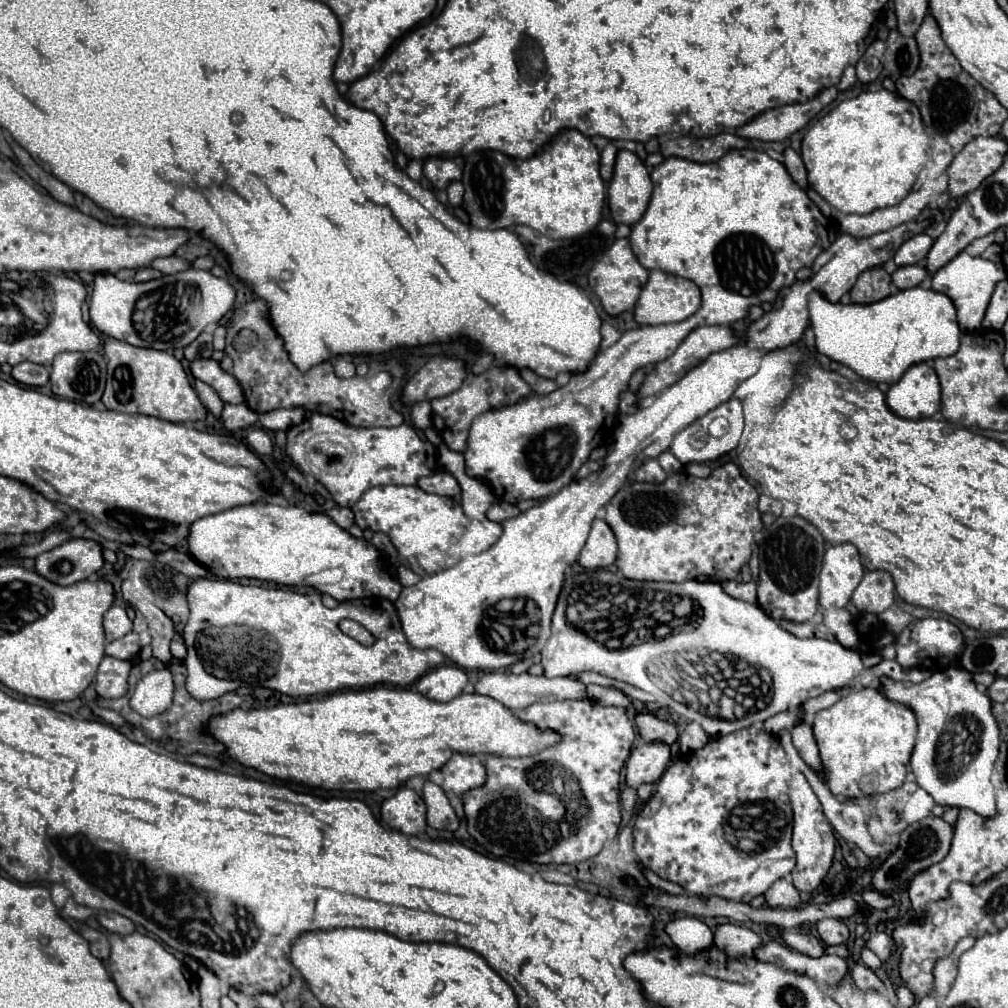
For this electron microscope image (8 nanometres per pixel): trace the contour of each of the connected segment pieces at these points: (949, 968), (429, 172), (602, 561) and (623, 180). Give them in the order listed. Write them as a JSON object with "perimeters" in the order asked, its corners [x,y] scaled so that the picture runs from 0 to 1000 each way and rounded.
{"perimeters":[[[[956,930],[956,932],[946,939],[946,943],[944,943],[940,949],[935,949],[935,951],[929,953],[929,957],[927,957],[927,961],[925,961],[925,965],[927,965],[927,985],[929,985],[933,991],[942,983],[942,979],[944,979],[944,975],[946,975],[946,971],[948,971],[948,959],[950,959],[952,947],[954,947],[958,941],[962,941],[964,938],[966,938],[966,932],[964,932],[964,930]]],[[[425,156],[421,160],[421,174],[427,178],[429,186],[433,189],[438,189],[444,186],[444,182],[454,180],[458,176],[458,164],[460,158],[438,158],[438,156]]],[[[591,515],[585,527],[585,533],[573,553],[573,559],[577,564],[601,564],[611,557],[611,535],[605,523],[597,517]]],[[[615,148],[611,154],[609,176],[603,184],[603,205],[611,221],[627,223],[637,215],[647,195],[647,180],[637,158]]]]}

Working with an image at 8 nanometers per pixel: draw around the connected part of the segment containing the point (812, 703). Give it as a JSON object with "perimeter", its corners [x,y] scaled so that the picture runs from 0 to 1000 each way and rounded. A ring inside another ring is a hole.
{"perimeter":[[[821,686],[821,688],[813,689],[813,691],[802,693],[802,695],[794,701],[794,705],[796,705],[796,707],[812,707],[812,705],[815,705],[815,703],[821,703],[821,701],[825,701],[825,699],[831,695],[833,689],[835,689],[835,686]]]}

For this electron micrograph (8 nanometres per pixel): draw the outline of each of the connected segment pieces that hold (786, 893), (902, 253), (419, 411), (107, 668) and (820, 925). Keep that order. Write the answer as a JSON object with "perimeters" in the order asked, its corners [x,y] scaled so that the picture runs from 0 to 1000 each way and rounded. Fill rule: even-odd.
{"perimeters":[[[[772,872],[758,890],[764,900],[790,900],[794,896],[794,886],[782,872]]],[[[919,231],[911,233],[911,235],[905,235],[903,239],[899,239],[899,241],[891,247],[891,251],[887,253],[887,261],[889,261],[891,265],[897,265],[897,263],[913,263],[913,265],[917,265],[919,253],[921,253],[925,241],[927,241],[927,239],[925,239]]],[[[419,398],[419,400],[413,400],[409,406],[407,406],[407,416],[411,420],[413,426],[423,426],[427,424],[427,414],[429,414],[429,406],[427,406],[427,400],[425,398]]],[[[105,650],[97,662],[97,670],[93,676],[95,688],[107,693],[121,691],[127,686],[129,662],[131,662],[129,656],[119,656],[119,654]]],[[[815,912],[810,916],[810,922],[819,938],[835,938],[843,930],[841,920],[833,912]]]]}

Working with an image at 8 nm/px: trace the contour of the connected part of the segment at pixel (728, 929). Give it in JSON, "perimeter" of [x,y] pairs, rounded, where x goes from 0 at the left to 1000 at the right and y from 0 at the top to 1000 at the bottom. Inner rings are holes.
{"perimeter":[[[714,916],[708,922],[708,938],[728,951],[748,947],[748,941],[752,941],[754,936],[756,936],[754,928],[750,928],[746,922],[738,918]]]}

